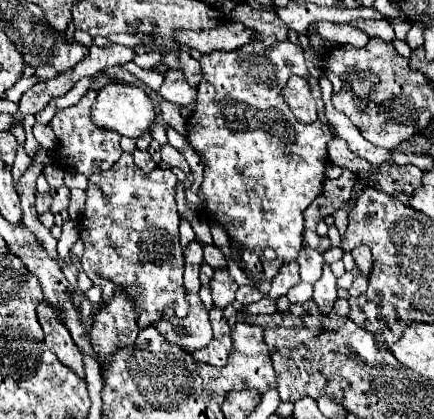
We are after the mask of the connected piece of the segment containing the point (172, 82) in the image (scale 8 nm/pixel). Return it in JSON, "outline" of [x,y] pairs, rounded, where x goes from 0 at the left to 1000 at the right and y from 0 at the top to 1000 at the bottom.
{"outline":[[[408,165],[408,169],[385,169],[385,174],[380,174],[380,193],[376,193],[366,222],[371,222],[385,241],[426,255],[426,251],[435,251],[435,246],[449,236],[454,212],[445,212],[445,208],[431,198],[422,169]]]}

